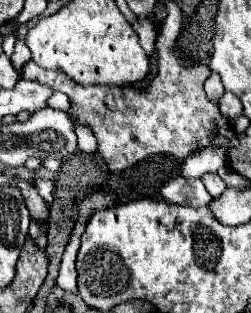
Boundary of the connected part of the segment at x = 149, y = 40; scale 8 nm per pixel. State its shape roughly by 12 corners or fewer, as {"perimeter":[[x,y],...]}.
{"perimeter":[[137,16],[133,30],[145,52],[155,50],[155,28],[147,16]]}

